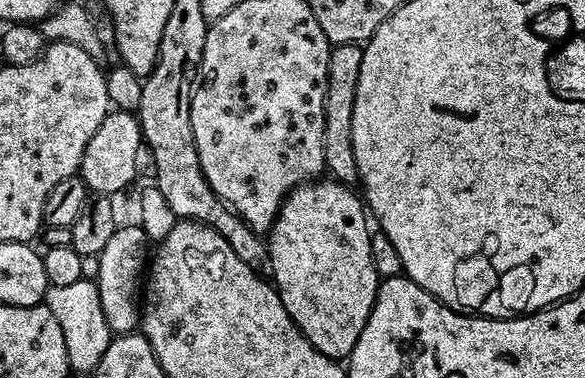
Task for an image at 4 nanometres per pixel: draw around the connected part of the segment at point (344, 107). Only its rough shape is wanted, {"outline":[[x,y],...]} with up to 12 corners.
{"outline":[[335,44],[324,98],[325,171],[359,183],[352,106],[362,44]]}

